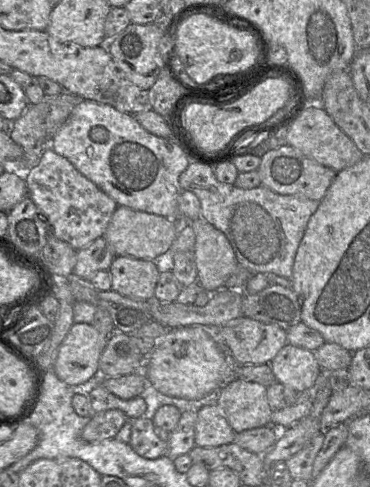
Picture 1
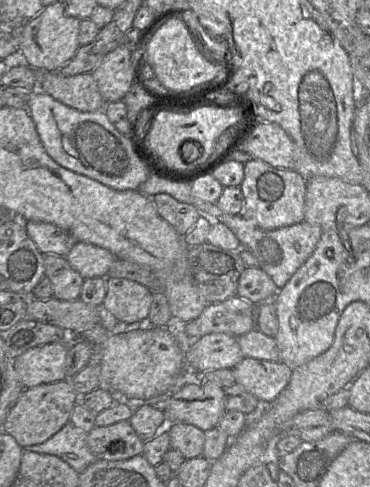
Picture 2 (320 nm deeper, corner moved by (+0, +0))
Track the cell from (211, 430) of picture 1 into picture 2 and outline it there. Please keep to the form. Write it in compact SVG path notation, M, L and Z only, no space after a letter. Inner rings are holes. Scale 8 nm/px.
M168 423L165 431L169 434L171 449L181 453L185 459L202 456L205 432L185 423Z

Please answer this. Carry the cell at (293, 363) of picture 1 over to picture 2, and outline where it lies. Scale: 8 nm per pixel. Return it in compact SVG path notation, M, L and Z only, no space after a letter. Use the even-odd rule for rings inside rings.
M243 358L233 369L236 384L260 402L271 403L290 382L293 369L282 362Z

